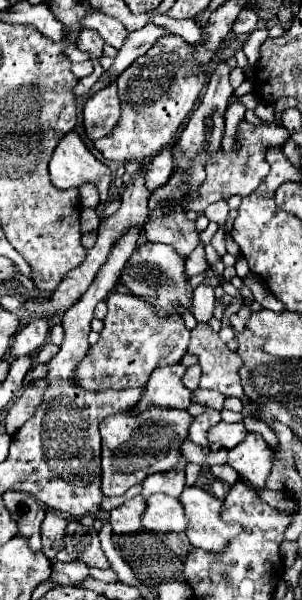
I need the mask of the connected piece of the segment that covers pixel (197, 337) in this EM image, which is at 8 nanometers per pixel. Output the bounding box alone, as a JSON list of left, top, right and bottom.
[188,325,254,415]

